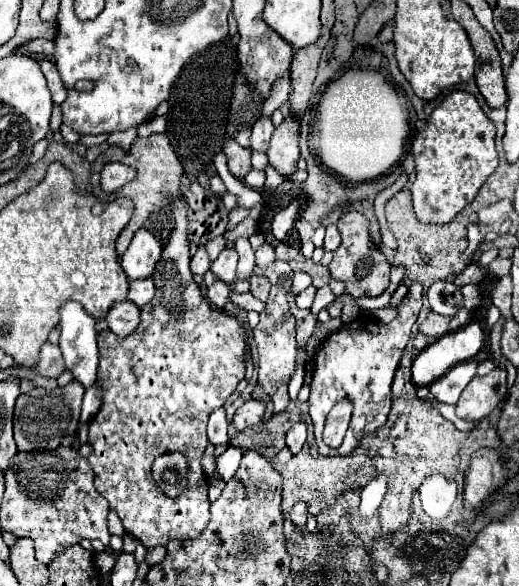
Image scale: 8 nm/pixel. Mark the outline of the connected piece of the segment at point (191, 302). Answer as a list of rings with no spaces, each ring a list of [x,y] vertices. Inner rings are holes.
[[[184,199],[172,205],[174,211],[174,231],[164,245],[160,263],[152,275],[156,285],[154,299],[140,309],[142,319],[136,333],[122,339],[114,335],[110,329],[98,335],[100,347],[100,363],[98,363],[98,383],[102,387],[102,405],[96,417],[90,421],[88,443],[94,447],[88,457],[94,469],[94,485],[102,497],[108,499],[110,507],[120,515],[126,533],[134,535],[142,541],[144,547],[152,549],[156,545],[166,545],[170,539],[194,539],[208,525],[208,477],[204,477],[200,459],[208,445],[206,423],[208,415],[222,407],[224,401],[236,391],[238,383],[244,379],[244,355],[246,355],[246,339],[242,323],[216,311],[202,297],[200,287],[192,279],[190,271],[190,255],[188,255],[188,205]],[[180,451],[188,457],[188,489],[176,497],[168,499],[156,487],[150,477],[150,465],[158,455]]]

